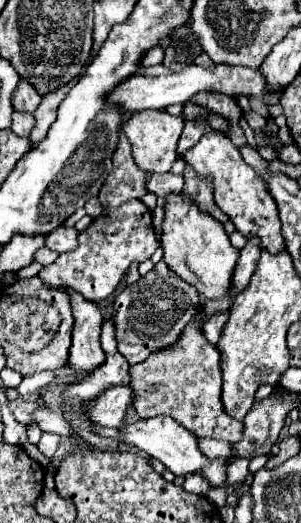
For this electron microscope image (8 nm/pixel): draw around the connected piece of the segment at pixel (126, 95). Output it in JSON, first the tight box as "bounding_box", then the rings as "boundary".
{"bounding_box":[106,64,264,112],"boundary":[[[158,64],[150,68],[138,68],[132,76],[128,76],[128,80],[122,80],[122,84],[118,84],[110,92],[110,96],[106,96],[106,102],[120,106],[124,112],[140,112],[148,108],[160,110],[170,104],[184,104],[190,96],[202,90],[216,90],[216,92],[222,90],[230,96],[238,96],[238,94],[264,96],[264,80],[260,70],[252,70],[252,68],[228,68],[224,64],[216,64],[214,70],[206,70],[196,64],[190,64],[184,66],[180,72],[170,74],[168,68]]]}

